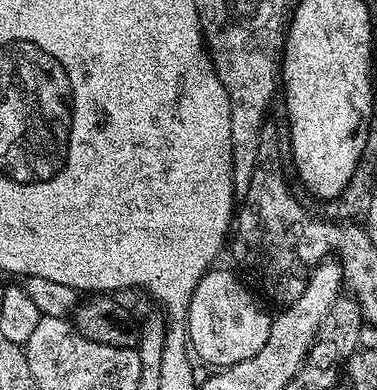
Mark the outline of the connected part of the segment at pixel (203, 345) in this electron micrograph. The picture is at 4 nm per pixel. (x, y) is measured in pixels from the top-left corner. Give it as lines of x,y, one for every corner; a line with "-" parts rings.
213,268
195,286
195,294
189,307
189,343
194,353
198,352
213,368
229,367
254,357
266,345
270,336
272,317
263,308
260,297
246,284
238,274
229,270

